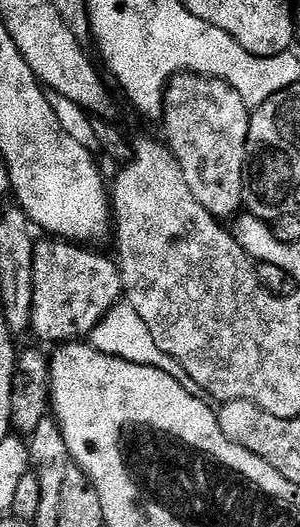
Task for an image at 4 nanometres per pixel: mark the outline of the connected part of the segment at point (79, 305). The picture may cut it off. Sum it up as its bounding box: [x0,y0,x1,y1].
[31,238,124,346]

